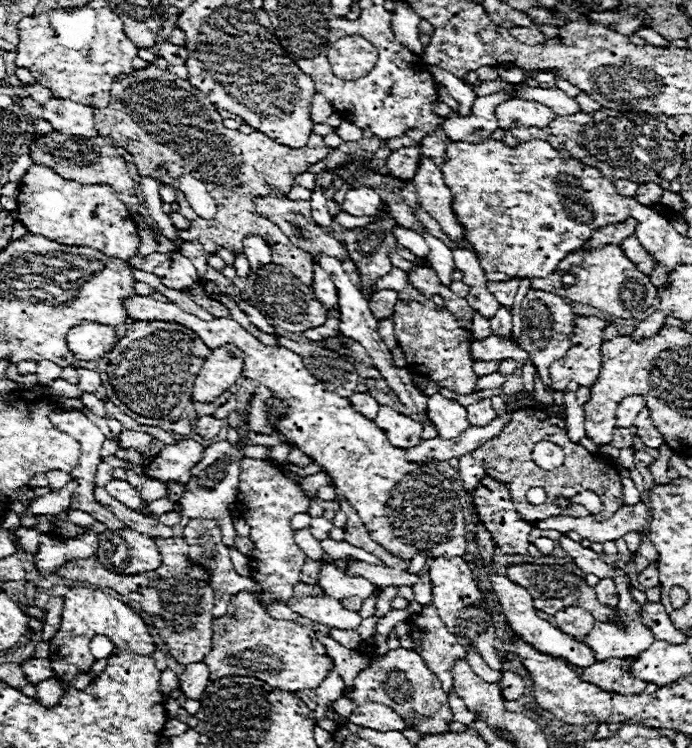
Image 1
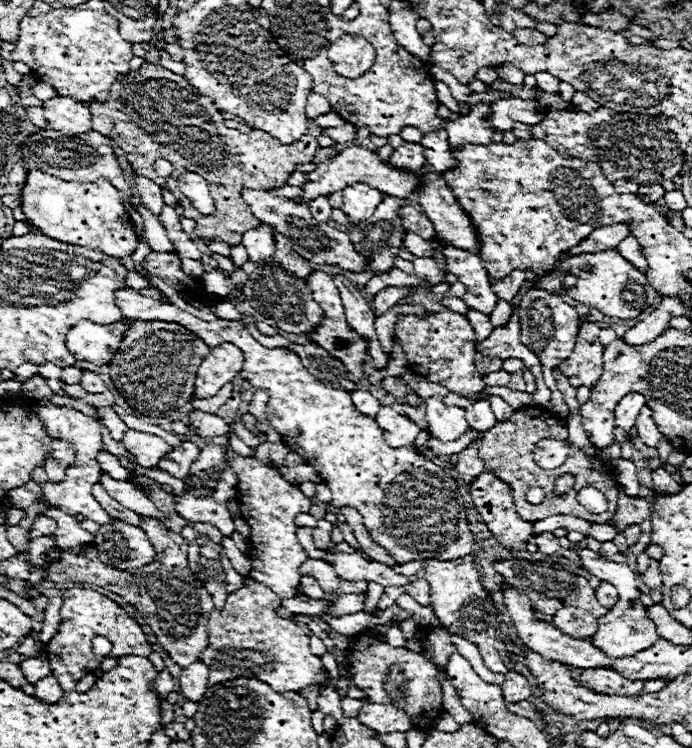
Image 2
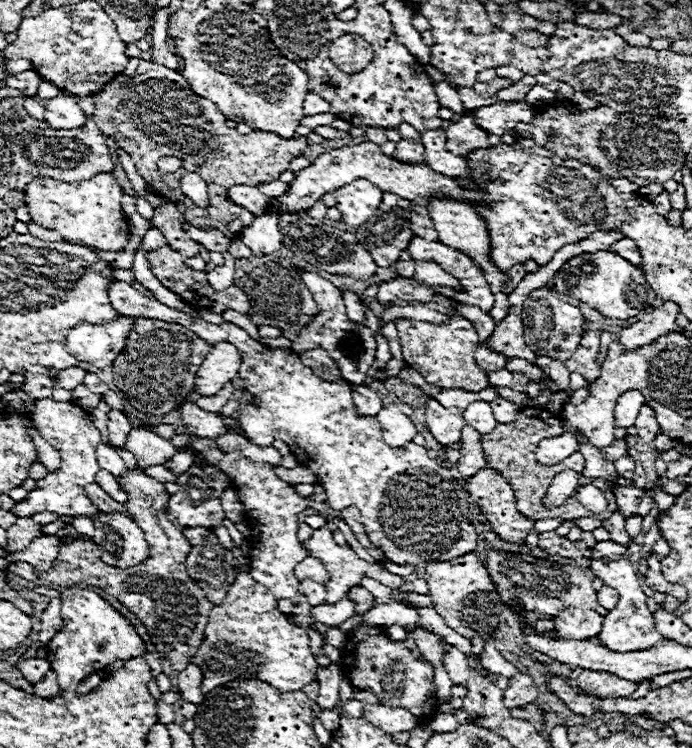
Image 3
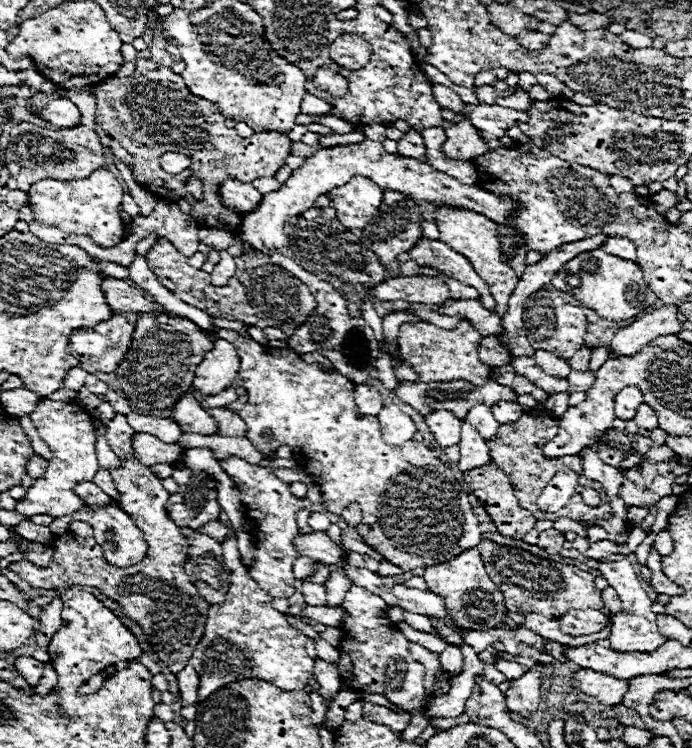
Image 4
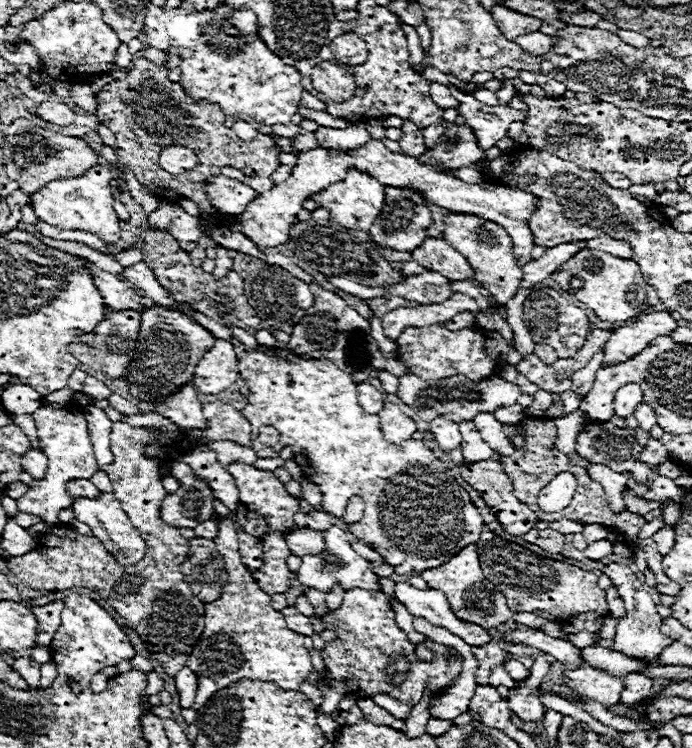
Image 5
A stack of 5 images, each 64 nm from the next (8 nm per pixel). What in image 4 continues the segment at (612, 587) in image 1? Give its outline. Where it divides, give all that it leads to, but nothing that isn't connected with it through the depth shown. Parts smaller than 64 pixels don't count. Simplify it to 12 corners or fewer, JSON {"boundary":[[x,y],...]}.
{"boundary":[[610,586],[602,590],[602,602],[612,614],[620,610],[620,598]]}

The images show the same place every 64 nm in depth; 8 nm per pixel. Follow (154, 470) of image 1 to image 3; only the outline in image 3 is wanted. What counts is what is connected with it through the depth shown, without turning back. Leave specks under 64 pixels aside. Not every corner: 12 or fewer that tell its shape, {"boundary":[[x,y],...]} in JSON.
{"boundary":[[192,446],[178,448],[164,462],[174,476],[180,476],[192,466]]}

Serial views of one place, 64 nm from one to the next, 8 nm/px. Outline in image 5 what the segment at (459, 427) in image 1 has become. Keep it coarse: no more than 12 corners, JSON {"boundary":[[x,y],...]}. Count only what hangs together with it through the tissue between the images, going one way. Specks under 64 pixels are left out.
{"boundary":[[446,416],[428,422],[438,446],[444,452],[460,448],[458,424]]}

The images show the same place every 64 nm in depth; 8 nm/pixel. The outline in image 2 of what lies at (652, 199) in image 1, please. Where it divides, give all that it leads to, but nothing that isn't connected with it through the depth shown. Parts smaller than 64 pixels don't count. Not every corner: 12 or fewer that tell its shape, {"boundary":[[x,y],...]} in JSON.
{"boundary":[[660,184],[640,186],[636,194],[640,200],[654,204],[664,196]]}

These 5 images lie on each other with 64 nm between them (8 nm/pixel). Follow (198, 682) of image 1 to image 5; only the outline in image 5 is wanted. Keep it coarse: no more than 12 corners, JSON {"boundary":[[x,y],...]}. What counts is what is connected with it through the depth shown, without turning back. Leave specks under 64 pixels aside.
{"boundary":[[190,668],[176,676],[180,706],[190,708],[198,690],[198,676]]}

